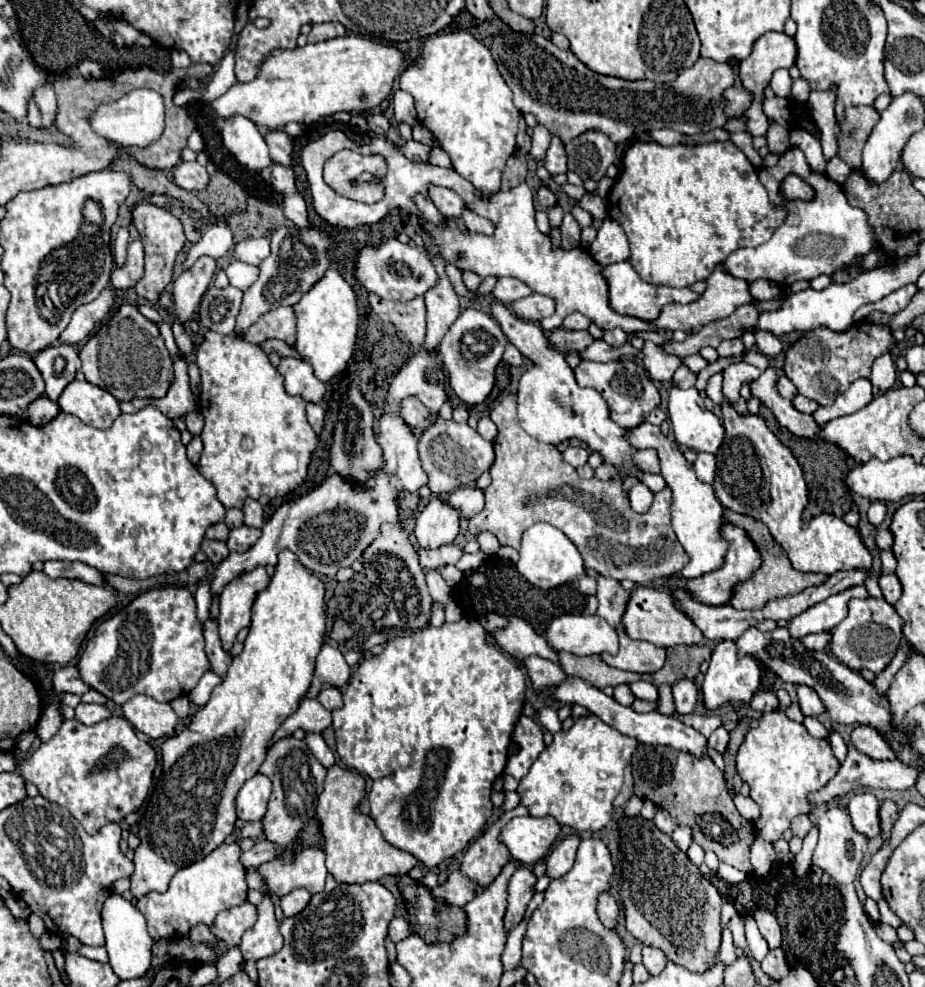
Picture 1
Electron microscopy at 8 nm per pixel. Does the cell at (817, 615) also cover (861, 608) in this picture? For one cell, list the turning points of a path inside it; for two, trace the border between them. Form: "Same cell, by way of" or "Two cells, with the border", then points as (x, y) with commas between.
Two cells, with the border (830, 632), (841, 621), (844, 621), (844, 618), (848, 615), (848, 604), (851, 599), (870, 597)

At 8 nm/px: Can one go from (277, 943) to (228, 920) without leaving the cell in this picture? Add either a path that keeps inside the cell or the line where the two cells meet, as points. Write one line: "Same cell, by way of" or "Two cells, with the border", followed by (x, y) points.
Two cells, with the border (240, 946), (241, 939), (243, 938), (245, 931), (253, 927), (253, 925), (257, 922), (257, 906)

